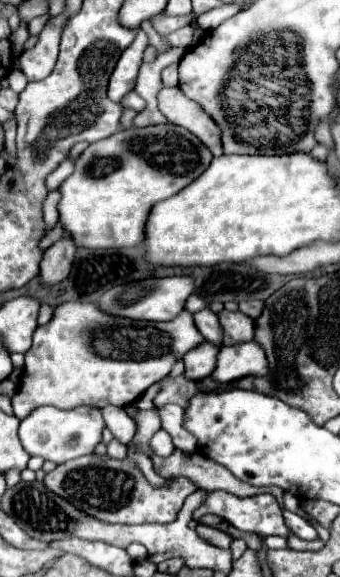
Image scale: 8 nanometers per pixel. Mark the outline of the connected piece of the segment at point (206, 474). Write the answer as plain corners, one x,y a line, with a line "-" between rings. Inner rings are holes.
174,451
170,457
158,457
154,455
154,469
158,475
166,479
174,477
186,477
192,483
198,485
198,489
204,491
228,491
236,497
252,497
260,493
274,493
280,495
278,487
254,487
246,485
244,481
238,481
234,475
228,473
226,467
202,457
200,453
184,453
184,451

